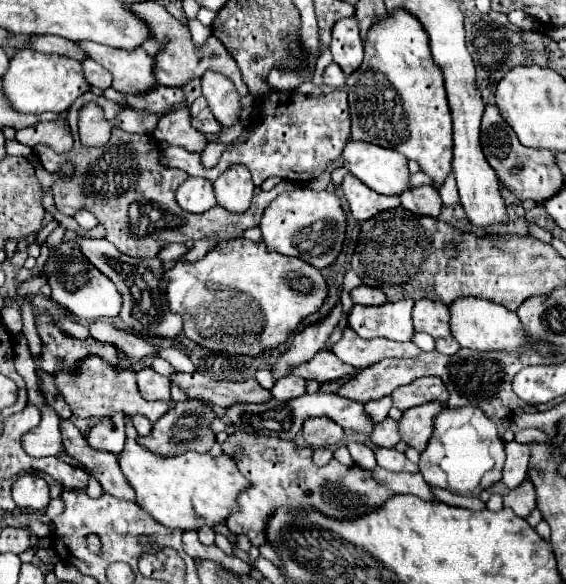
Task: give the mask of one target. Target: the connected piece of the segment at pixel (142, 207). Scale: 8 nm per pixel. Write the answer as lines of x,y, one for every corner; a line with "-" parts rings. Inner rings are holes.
87,91
77,98
68,110
69,125
75,137
73,149
69,153
55,153
47,145
35,145
33,151
39,157
41,165
51,171
59,173
61,165
71,163
73,175
69,179
61,177
53,183
53,201
57,211
63,215
73,217
77,211
89,211
97,217
97,221
105,227
105,239
111,241
121,253
131,257
155,257
157,251
167,243
185,243
187,239
201,239
205,235
217,235
219,241
235,239
245,229
259,225
259,213
283,191
293,191
297,185
291,181
281,181
271,191
261,191
253,197
251,207
243,213
231,213
221,205
205,211
205,213
187,213
175,201
177,187
189,177
181,169
171,169
161,163
161,147
153,135
139,135
139,133
125,133
121,127
113,125
111,139
103,147
85,147
79,141
78,106
87,101
95,101
103,107
105,117
113,121
125,105
105,99
103,95
93,95

